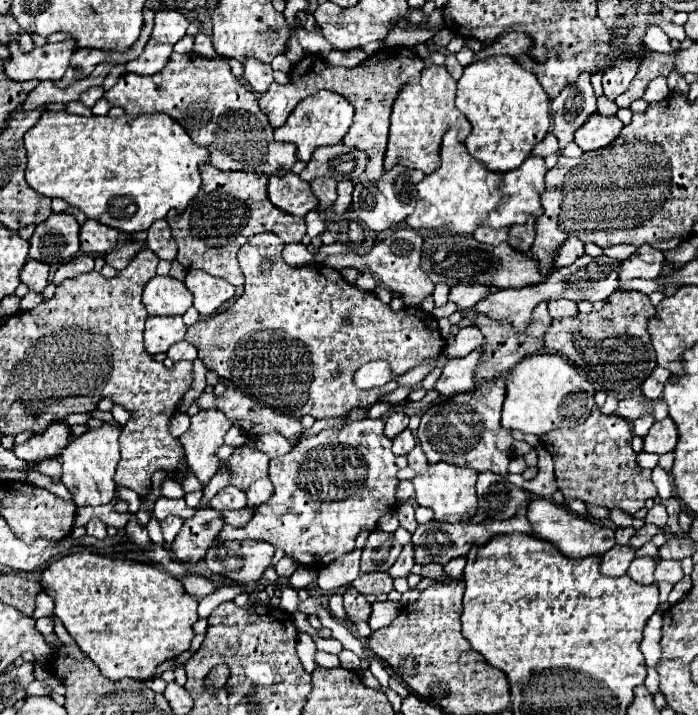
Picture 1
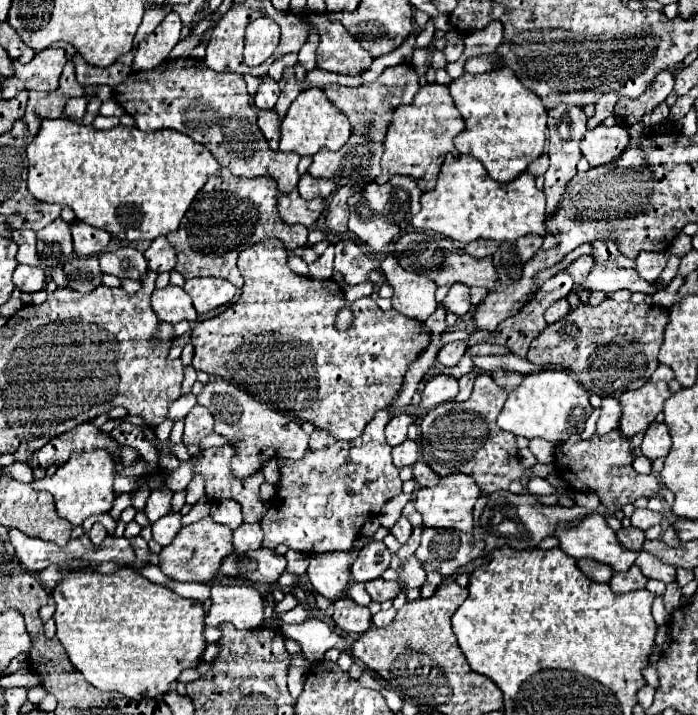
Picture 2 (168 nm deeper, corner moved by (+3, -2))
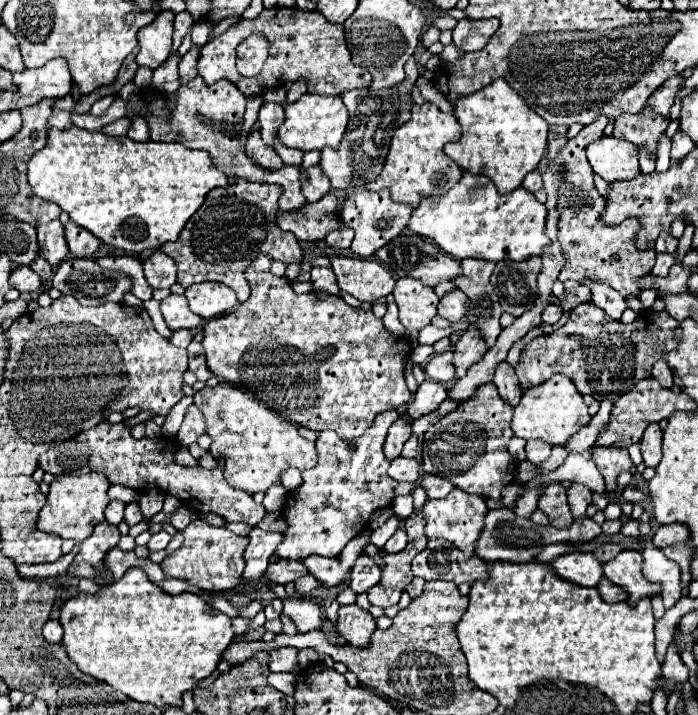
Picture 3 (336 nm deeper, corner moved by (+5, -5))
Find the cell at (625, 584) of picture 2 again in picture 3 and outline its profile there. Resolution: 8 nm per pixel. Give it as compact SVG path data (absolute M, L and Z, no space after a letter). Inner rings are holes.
M601 579L599 585L597 585L601 597L607 601L607 603L617 603L617 601L627 601L629 599L629 593L623 589L623 587L617 587L615 583L611 583L609 579Z

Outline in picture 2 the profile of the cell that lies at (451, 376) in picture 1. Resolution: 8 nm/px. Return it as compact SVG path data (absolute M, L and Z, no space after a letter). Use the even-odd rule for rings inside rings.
M445 374L433 376L431 380L427 380L425 390L421 392L421 402L419 402L419 406L425 408L425 410L431 410L431 408L439 406L441 402L449 402L451 398L455 398L457 392L459 392L457 378L445 376Z

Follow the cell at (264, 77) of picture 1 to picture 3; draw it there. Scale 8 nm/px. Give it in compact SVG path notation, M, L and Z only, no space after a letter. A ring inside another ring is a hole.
M263 103L259 109L259 125L263 141L267 145L273 145L273 137L277 135L281 123L283 123L283 107L279 103Z

